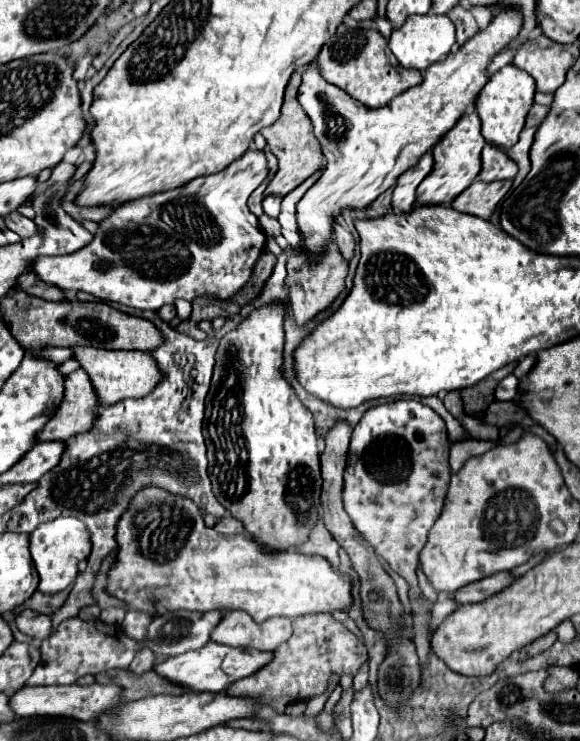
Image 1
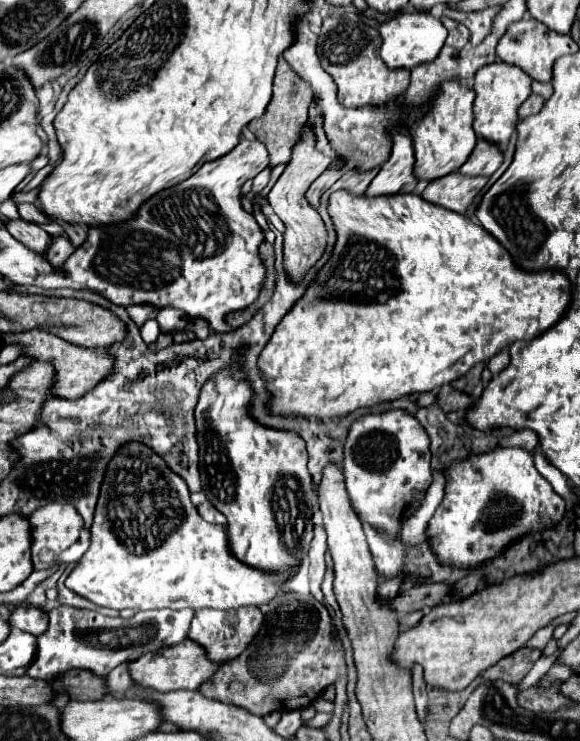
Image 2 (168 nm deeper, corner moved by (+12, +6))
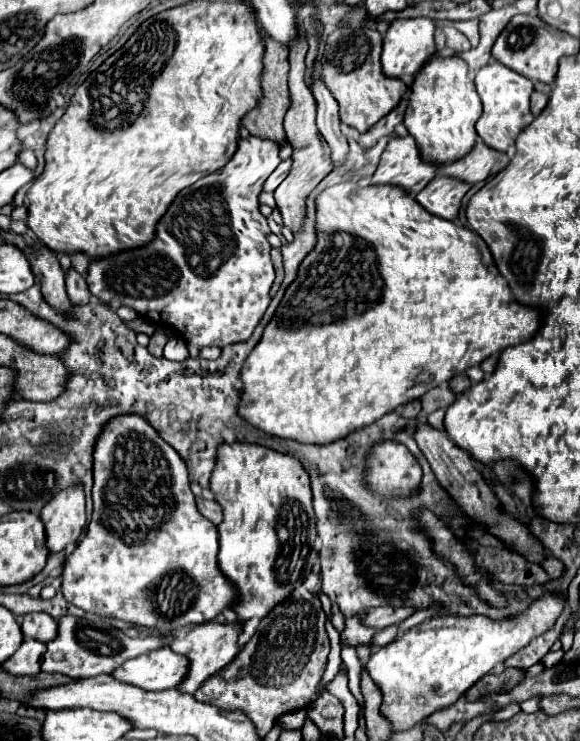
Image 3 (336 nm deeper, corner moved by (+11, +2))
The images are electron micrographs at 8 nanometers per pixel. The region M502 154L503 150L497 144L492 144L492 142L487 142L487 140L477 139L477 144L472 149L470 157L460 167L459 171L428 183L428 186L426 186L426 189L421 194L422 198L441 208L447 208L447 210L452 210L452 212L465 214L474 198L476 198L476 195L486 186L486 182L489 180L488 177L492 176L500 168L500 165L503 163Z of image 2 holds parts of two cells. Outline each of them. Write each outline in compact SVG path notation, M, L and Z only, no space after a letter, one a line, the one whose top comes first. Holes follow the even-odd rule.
M477 139L477 144L468 160L459 169L463 176L492 176L503 163L503 150L497 144L487 140Z
M456 171L428 183L421 196L436 206L465 214L488 180L484 176L463 176Z

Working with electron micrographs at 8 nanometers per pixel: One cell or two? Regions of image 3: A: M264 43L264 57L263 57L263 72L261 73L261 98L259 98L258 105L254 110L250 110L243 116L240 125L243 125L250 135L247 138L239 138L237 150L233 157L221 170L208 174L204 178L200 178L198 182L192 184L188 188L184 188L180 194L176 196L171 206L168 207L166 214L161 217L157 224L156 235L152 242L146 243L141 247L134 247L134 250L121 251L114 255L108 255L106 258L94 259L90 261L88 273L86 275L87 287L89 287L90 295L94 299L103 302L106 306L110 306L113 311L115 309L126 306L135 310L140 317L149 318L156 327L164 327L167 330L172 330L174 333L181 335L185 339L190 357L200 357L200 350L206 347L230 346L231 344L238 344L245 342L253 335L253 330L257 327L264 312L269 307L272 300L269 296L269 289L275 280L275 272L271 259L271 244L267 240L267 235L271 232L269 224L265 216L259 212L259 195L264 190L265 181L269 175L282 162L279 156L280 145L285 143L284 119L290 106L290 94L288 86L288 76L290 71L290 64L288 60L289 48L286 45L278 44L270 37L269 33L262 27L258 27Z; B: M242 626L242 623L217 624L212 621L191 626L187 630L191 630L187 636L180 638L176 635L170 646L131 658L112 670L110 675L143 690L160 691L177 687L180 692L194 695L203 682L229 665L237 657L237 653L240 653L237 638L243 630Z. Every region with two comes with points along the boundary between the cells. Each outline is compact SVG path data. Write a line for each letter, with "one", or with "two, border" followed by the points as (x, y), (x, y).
A: two, border (250, 135), (257, 134), (266, 137), (279, 145)
B: two, border (168, 647), (176, 653), (180, 653), (188, 662), (187, 673), (177, 686)

